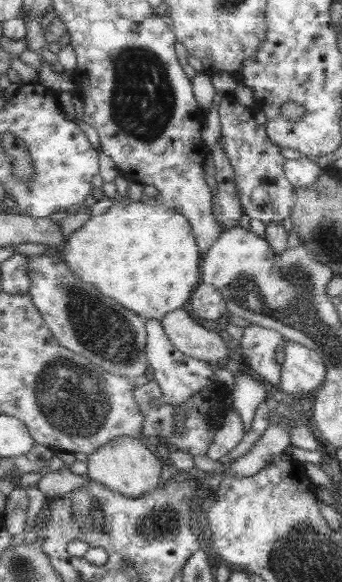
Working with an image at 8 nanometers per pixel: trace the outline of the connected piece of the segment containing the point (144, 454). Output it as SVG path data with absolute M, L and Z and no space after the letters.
M130 436L113 439L96 453L88 456L87 474L94 480L106 485L111 491L126 497L138 498L154 492L164 483L162 461L148 449L147 441Z

